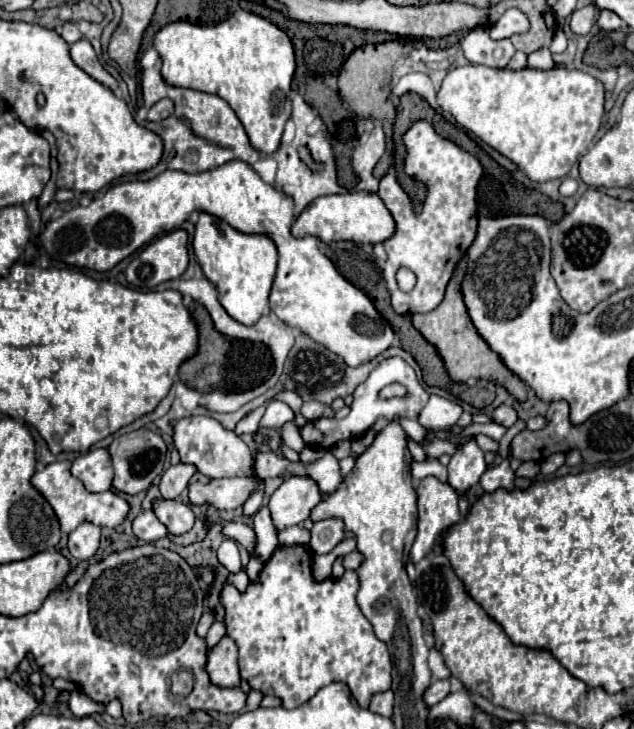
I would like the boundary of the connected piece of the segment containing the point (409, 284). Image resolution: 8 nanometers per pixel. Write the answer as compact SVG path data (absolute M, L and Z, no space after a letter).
M401 267L397 283L401 290L408 292L414 288L416 284L416 276L410 270L405 267Z

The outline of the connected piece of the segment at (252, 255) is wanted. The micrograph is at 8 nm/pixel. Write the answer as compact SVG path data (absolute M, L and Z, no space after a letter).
M202 212L196 222L192 250L204 276L216 286L218 300L232 320L252 326L268 312L268 294L276 274L278 258L276 246L268 236L242 234L230 224Z

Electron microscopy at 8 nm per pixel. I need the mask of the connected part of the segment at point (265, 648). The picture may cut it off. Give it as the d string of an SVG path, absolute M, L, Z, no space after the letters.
M278 546L268 562L264 562L258 580L250 582L246 592L238 592L232 582L226 582L220 592L224 606L226 634L236 642L242 678L258 692L282 698L286 708L298 708L308 702L324 684L344 682L362 708L368 708L370 698L378 692L390 690L390 654L382 640L376 638L372 624L364 618L356 604L360 590L356 570L346 570L338 580L314 580L312 576L314 552L310 546Z

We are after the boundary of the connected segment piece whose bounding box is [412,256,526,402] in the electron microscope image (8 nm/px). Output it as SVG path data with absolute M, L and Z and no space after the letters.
M466 256L456 264L454 274L446 286L446 294L444 300L428 314L416 314L412 316L412 324L414 328L436 348L436 352L440 354L440 358L444 360L446 372L450 376L450 380L454 382L466 382L470 378L484 378L484 380L492 380L498 386L504 386L508 390L508 394L512 394L518 402L526 400L526 386L522 380L518 380L504 364L502 360L488 348L488 344L480 338L480 334L476 332L462 296L460 296L460 280L464 278L466 272Z

